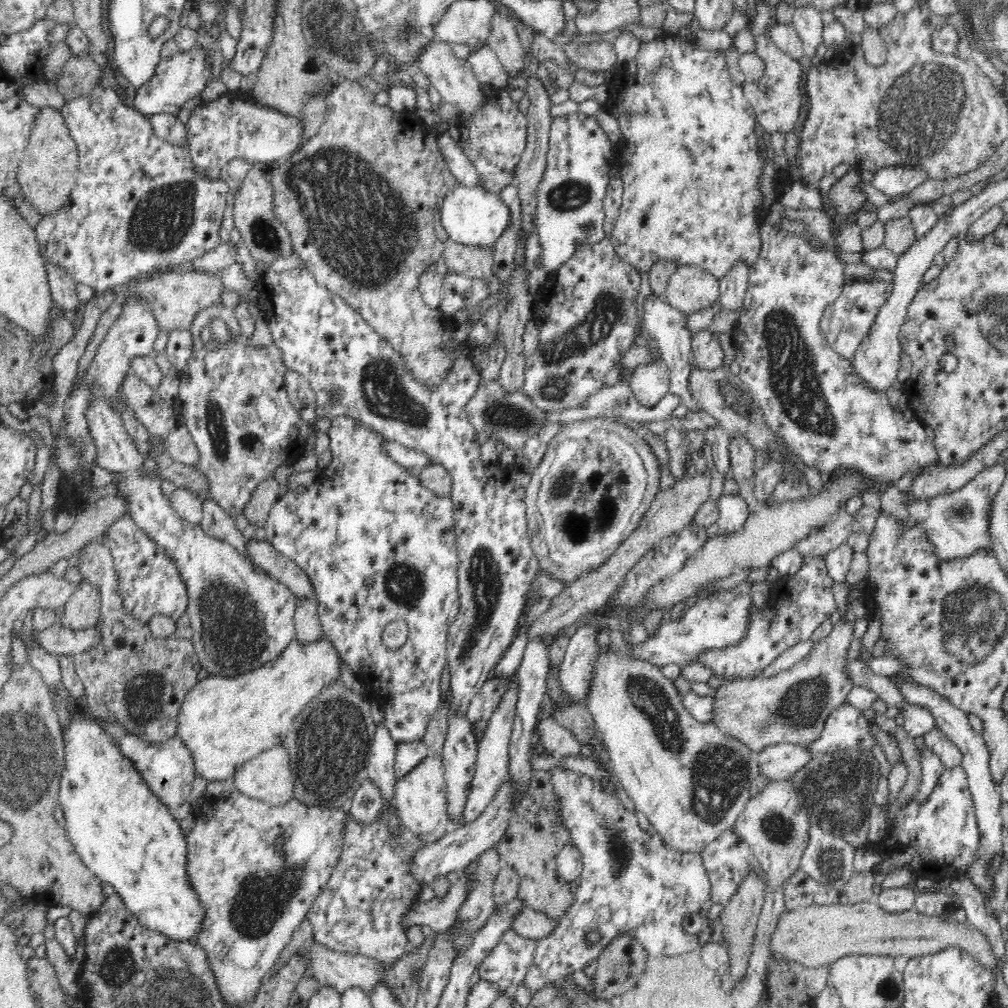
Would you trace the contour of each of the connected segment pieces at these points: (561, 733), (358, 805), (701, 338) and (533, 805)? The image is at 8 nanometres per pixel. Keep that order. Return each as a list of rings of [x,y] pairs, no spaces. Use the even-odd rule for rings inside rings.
[[[552,718],[537,724],[535,736],[536,746],[542,749],[544,755],[575,756],[582,748],[574,733]]]
[[[368,780],[354,794],[351,808],[348,812],[359,824],[368,826],[368,824],[372,824],[378,818],[383,808],[382,804],[385,802],[380,790],[378,786]]]
[[[708,327],[692,335],[691,366],[702,370],[716,370],[723,364],[724,352],[718,335]]]
[[[550,771],[533,772],[530,788],[520,806],[517,807],[514,817],[508,822],[509,826],[505,836],[495,844],[495,850],[499,853],[501,864],[511,866],[519,874],[521,886],[518,898],[525,903],[525,907],[546,913],[548,917],[558,921],[565,910],[572,906],[575,895],[572,893],[569,881],[560,878],[556,870],[555,858],[563,846],[570,842],[571,835],[559,815],[558,797],[555,795]]]

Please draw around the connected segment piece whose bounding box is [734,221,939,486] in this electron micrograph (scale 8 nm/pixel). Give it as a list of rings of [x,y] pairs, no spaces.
[[[770,221],[761,224],[760,236],[760,256],[758,256],[758,260],[756,260],[756,265],[750,267],[749,270],[746,292],[747,298],[744,300],[743,308],[740,310],[738,328],[736,328],[736,332],[734,332],[734,342],[737,346],[735,360],[740,366],[739,377],[753,396],[756,404],[758,404],[762,410],[768,428],[772,429],[776,436],[788,443],[789,450],[799,458],[799,463],[815,468],[819,474],[824,472],[830,473],[836,470],[836,468],[845,468],[846,471],[858,472],[862,474],[862,476],[870,478],[872,482],[876,482],[877,486],[883,482],[893,485],[899,483],[898,480],[904,478],[904,476],[915,475],[922,467],[935,465],[936,462],[938,462],[939,456],[935,443],[928,440],[925,426],[917,418],[914,419],[913,423],[908,422],[908,420],[905,421],[902,414],[896,411],[896,406],[890,404],[886,393],[881,392],[881,390],[871,390],[871,388],[863,386],[863,380],[855,374],[852,360],[844,359],[836,354],[836,352],[833,352],[823,336],[823,332],[820,329],[820,322],[824,312],[830,304],[838,300],[843,287],[848,282],[844,278],[846,264],[840,262],[836,255],[838,248],[835,248],[835,246],[830,247],[830,245],[818,248],[812,245],[806,237],[804,238],[801,235],[788,232],[779,226],[774,226]]]

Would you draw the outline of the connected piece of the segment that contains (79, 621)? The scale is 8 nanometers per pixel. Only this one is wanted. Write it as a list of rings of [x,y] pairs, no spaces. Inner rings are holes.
[[[83,579],[71,602],[62,608],[63,615],[58,622],[72,630],[96,626],[100,616],[100,591],[88,579]]]

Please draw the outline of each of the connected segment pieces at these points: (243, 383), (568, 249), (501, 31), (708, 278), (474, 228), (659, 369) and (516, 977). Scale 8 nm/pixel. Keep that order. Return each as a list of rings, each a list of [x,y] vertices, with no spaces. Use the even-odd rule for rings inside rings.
[[[219,303],[201,311],[190,327],[194,349],[185,370],[181,372],[178,396],[182,413],[178,418],[196,443],[199,454],[198,469],[206,477],[211,499],[235,519],[250,502],[256,487],[273,478],[276,468],[285,464],[284,459],[292,450],[296,450],[293,445],[304,442],[311,429],[300,419],[290,403],[284,382],[286,366],[276,346],[260,348],[247,344],[248,338],[243,336],[233,310]],[[217,318],[226,323],[232,340],[226,346],[218,346],[216,350],[206,350],[202,344],[202,328]]]
[[[576,111],[570,114],[572,118],[556,117],[551,120],[549,132],[549,149],[546,158],[546,170],[536,190],[535,230],[542,247],[542,266],[531,268],[528,278],[529,294],[536,294],[536,290],[545,288],[556,270],[560,269],[580,244],[596,244],[605,237],[603,198],[610,184],[610,168],[612,166],[611,146],[606,133],[600,132],[600,125],[596,125],[597,117],[588,118],[588,114]]]
[[[494,11],[490,21],[491,31],[487,38],[488,47],[498,55],[509,78],[516,78],[525,70],[523,62],[526,53],[516,31],[517,24],[517,20]]]
[[[680,265],[670,276],[666,302],[684,315],[715,306],[719,301],[719,280],[695,265]]]
[[[458,184],[443,196],[440,220],[448,233],[449,241],[468,246],[490,247],[494,246],[510,224],[510,208],[499,194],[487,191],[482,186],[475,185],[469,188]]]
[[[646,363],[632,370],[630,388],[638,403],[646,407],[654,407],[669,392],[670,371],[658,363]]]
[[[510,928],[504,932],[500,942],[490,950],[486,958],[480,964],[480,979],[490,981],[498,985],[503,994],[509,987],[514,987],[523,981],[532,959],[535,955],[537,941],[520,936],[514,929]]]

